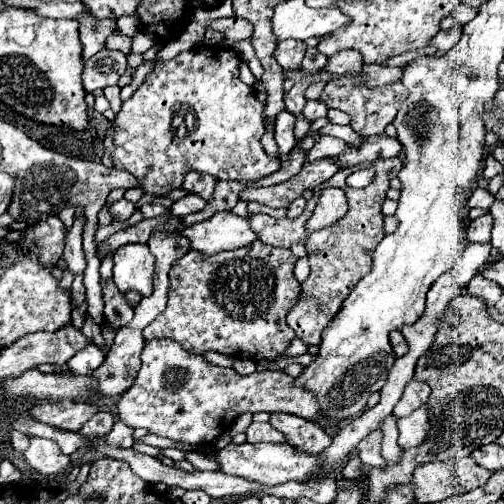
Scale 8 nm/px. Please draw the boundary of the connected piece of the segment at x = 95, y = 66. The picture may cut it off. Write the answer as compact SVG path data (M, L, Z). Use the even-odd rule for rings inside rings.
M102 50L94 54L86 64L82 72L82 82L86 92L104 90L106 86L112 86L118 82L118 78L126 70L126 54L120 50Z

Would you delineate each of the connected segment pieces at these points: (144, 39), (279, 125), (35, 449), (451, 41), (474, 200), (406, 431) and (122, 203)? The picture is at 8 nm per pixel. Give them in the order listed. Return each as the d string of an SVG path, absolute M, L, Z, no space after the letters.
M140 31L133 36L132 53L143 54L156 43L156 37L153 34Z
M280 112L276 120L276 144L282 158L288 156L288 152L294 148L294 114Z
M28 436L28 438L30 446L24 452L24 458L32 470L36 470L42 476L54 476L70 468L70 458L60 452L56 442L38 436Z
M456 26L452 30L442 30L434 36L432 46L436 46L440 52L450 52L454 44L460 40L460 34L462 34L462 26Z
M476 188L470 198L468 198L468 208L482 208L488 210L490 204L494 202L494 196L486 188Z
M426 406L414 410L406 418L400 418L398 420L398 430L400 430L398 444L400 444L400 448L408 450L408 448L414 448L414 446L420 446L426 440L428 428L430 428L430 424L428 424Z
M124 198L118 200L118 202L114 202L114 204L110 206L110 214L112 214L114 220L128 220L134 212L136 212L134 204L128 202L128 200L124 200Z

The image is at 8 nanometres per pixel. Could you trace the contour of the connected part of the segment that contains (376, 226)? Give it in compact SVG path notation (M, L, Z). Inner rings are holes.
M392 158L392 160L382 160L382 162L374 162L374 164L360 164L358 168L346 168L342 172L336 172L336 176L332 176L330 180L326 180L326 184L320 184L314 190L312 200L308 202L306 210L302 216L296 218L296 222L306 222L312 216L312 206L318 204L320 192L322 188L342 188L346 192L348 198L348 214L344 218L338 220L338 224L328 226L324 230L314 232L314 236L310 236L306 240L306 248L308 248L308 260L310 260L310 276L308 280L302 284L302 296L300 302L290 310L288 314L288 326L296 332L298 338L302 338L306 344L320 344L320 332L330 324L330 320L336 316L336 312L340 310L344 298L350 294L350 290L358 284L358 280L362 276L366 276L370 272L370 264L372 264L372 252L378 246L378 242L384 238L384 214L382 214L382 202L386 200L386 190L390 188L390 178L396 178L396 174L402 168L402 160L400 158ZM362 168L374 168L376 176L370 182L370 186L362 188L362 190L352 190L346 186L346 176L362 170Z

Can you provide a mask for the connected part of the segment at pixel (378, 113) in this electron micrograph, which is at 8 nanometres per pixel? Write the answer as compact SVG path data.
M332 80L330 84L324 86L320 100L328 106L328 108L336 108L342 110L346 114L350 114L350 126L358 134L369 137L385 133L385 128L392 123L396 117L396 112L400 108L400 104L406 100L406 88L402 84L384 84L382 88L366 88L366 84L354 84L354 80Z

